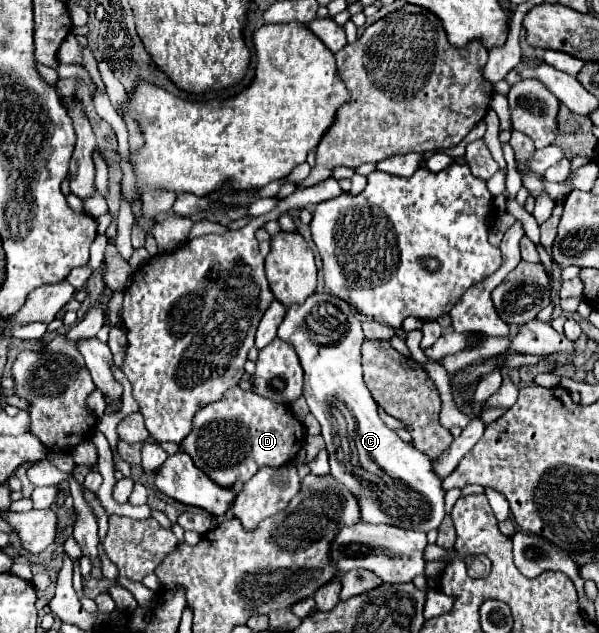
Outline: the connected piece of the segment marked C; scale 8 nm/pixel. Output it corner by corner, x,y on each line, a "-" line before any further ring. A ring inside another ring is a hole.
313,294
303,304
293,304
287,308
285,320
281,322
277,336
283,342
291,344
301,360
301,366
305,370
303,396
307,400
309,412
321,424
321,436
329,452
331,474
333,478
337,478
337,482
341,482
343,486
353,490
353,494
357,494
357,500
361,502
361,520
369,524
391,524
391,526
423,530
423,532
437,530
445,518
445,492
441,488
441,478
433,474
431,460
423,452
403,442
397,436
397,432
389,430
383,424
383,420
377,416
377,404
363,382
363,370
361,370
363,330
361,330
361,322
355,316
355,310
347,302
331,294
-
333,400
343,402
347,414
333,414
331,412

